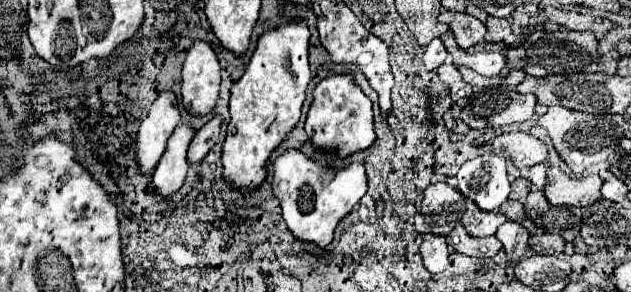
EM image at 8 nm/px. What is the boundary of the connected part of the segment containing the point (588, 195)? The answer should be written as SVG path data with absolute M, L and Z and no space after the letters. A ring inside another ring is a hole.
M547 168L547 184L543 188L551 206L591 206L601 198L601 178L571 178L559 168Z

